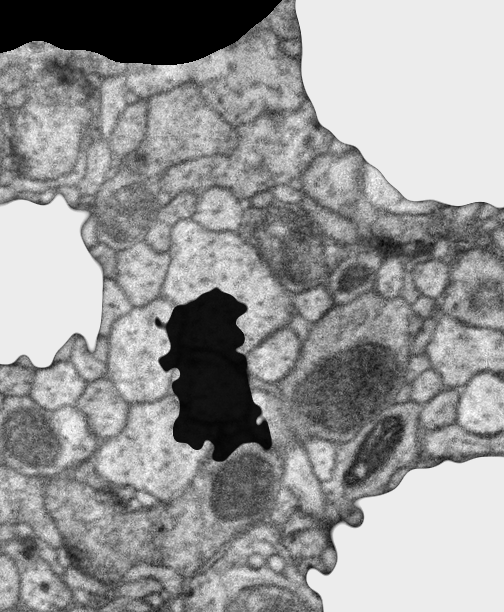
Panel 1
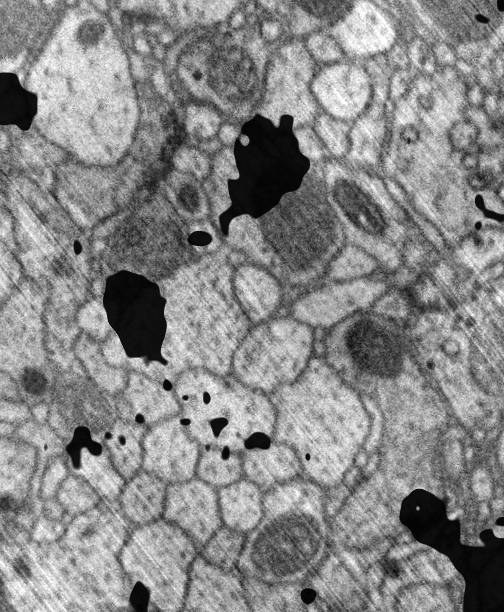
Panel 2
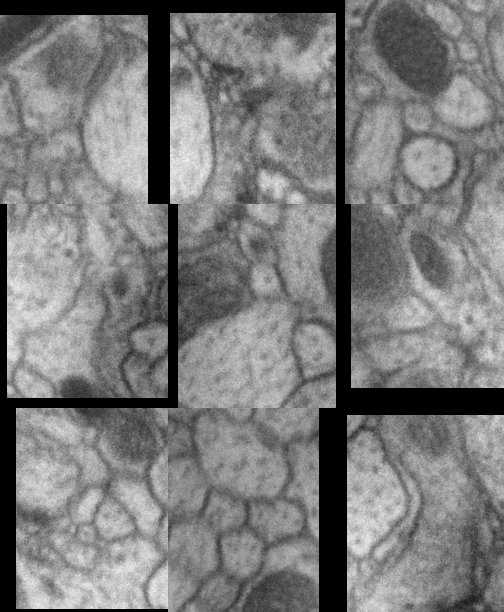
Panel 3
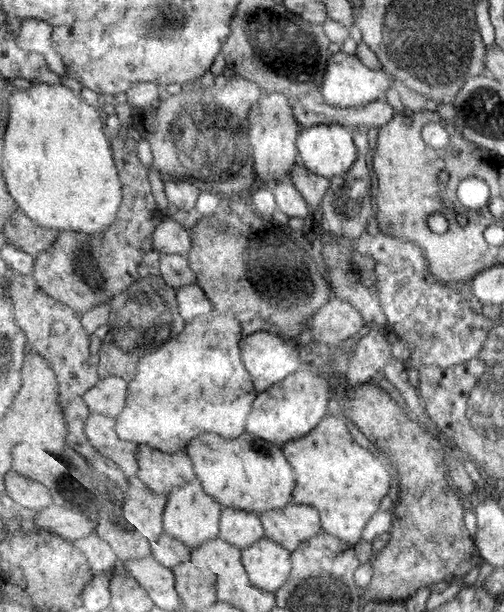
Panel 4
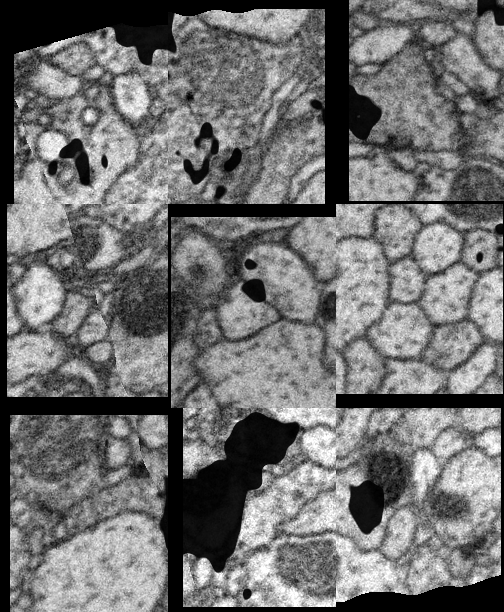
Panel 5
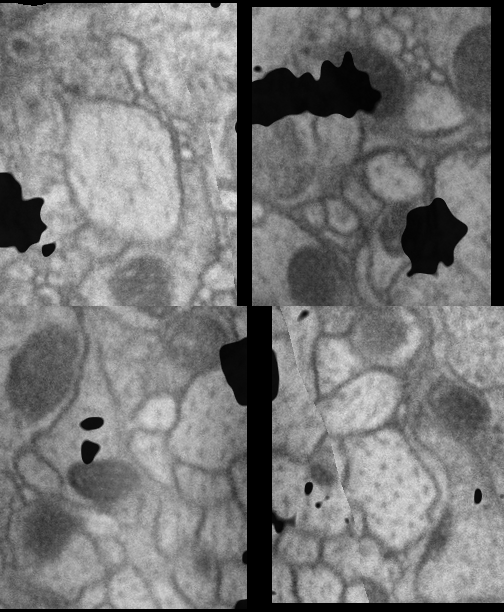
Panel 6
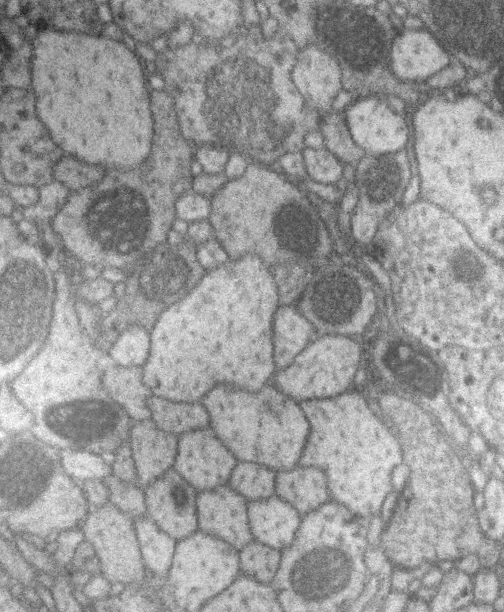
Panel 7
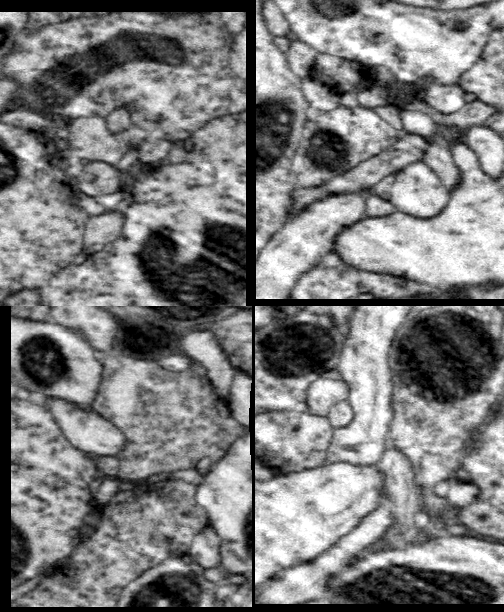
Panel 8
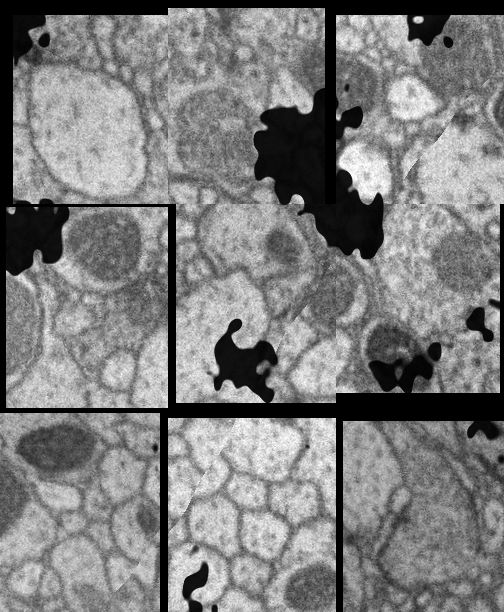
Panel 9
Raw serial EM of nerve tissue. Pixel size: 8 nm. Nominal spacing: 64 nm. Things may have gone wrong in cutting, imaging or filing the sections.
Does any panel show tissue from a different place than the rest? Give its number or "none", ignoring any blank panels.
8

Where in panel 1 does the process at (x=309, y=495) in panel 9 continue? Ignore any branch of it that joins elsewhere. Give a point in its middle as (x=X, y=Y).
(x=100, y=403)

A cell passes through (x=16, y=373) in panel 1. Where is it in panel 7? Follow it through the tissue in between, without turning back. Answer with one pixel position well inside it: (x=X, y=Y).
(x=257, y=559)

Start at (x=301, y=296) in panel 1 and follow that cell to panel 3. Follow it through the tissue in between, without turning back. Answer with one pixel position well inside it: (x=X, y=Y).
(x=265, y=281)

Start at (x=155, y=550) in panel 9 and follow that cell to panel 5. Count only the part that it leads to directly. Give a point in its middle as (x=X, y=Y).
(x=463, y=380)

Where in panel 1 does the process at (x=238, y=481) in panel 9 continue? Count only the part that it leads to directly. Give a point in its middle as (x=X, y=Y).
(x=88, y=360)

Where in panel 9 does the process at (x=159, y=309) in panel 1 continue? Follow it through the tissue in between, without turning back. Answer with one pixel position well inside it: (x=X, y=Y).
(x=264, y=439)

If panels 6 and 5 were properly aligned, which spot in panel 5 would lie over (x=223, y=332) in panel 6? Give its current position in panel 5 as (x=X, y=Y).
(x=222, y=409)

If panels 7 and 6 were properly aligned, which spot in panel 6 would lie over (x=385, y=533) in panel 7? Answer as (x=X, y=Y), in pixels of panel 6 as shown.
(x=420, y=568)

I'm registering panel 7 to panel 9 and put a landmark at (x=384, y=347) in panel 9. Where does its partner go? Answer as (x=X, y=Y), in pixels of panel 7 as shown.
(x=393, y=354)

